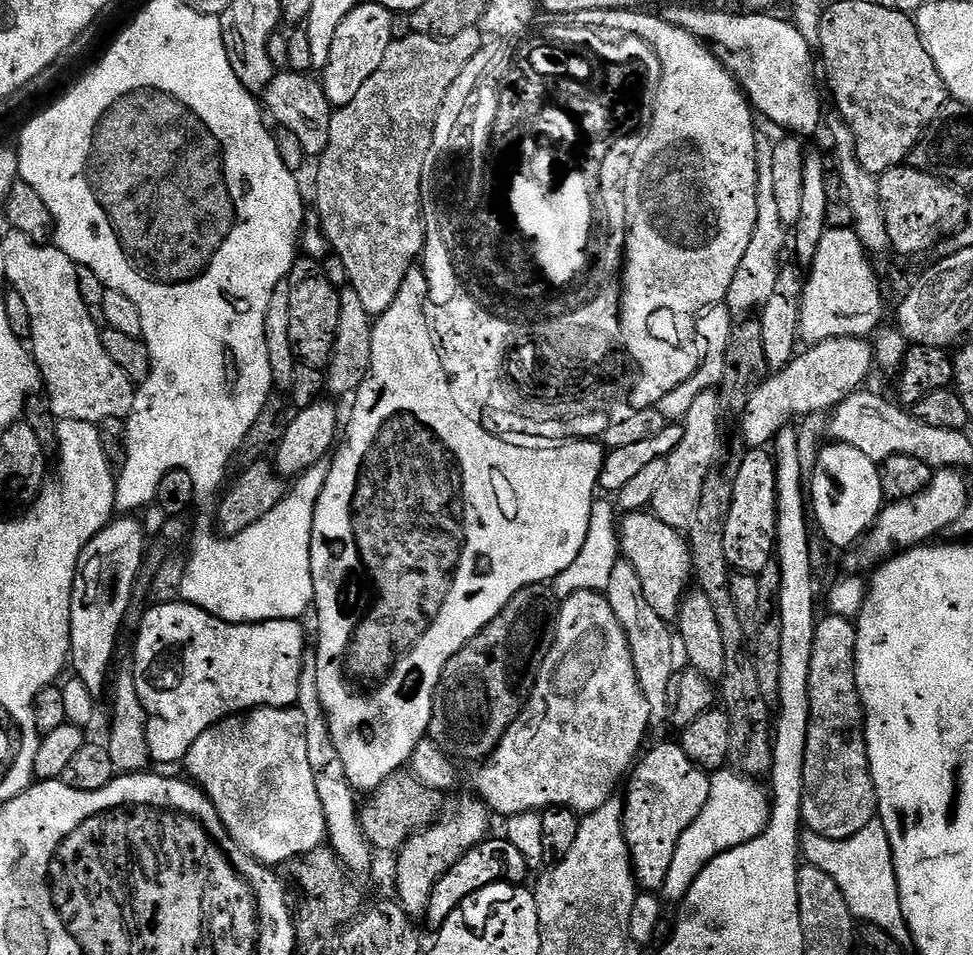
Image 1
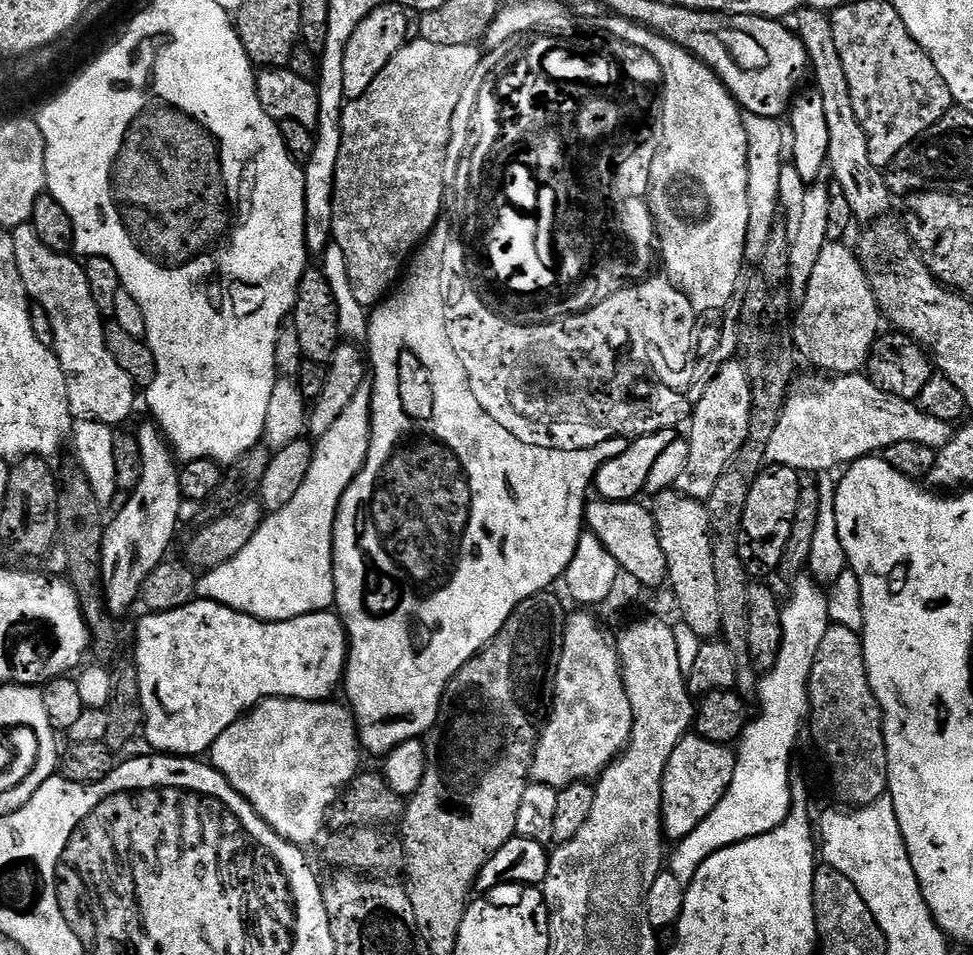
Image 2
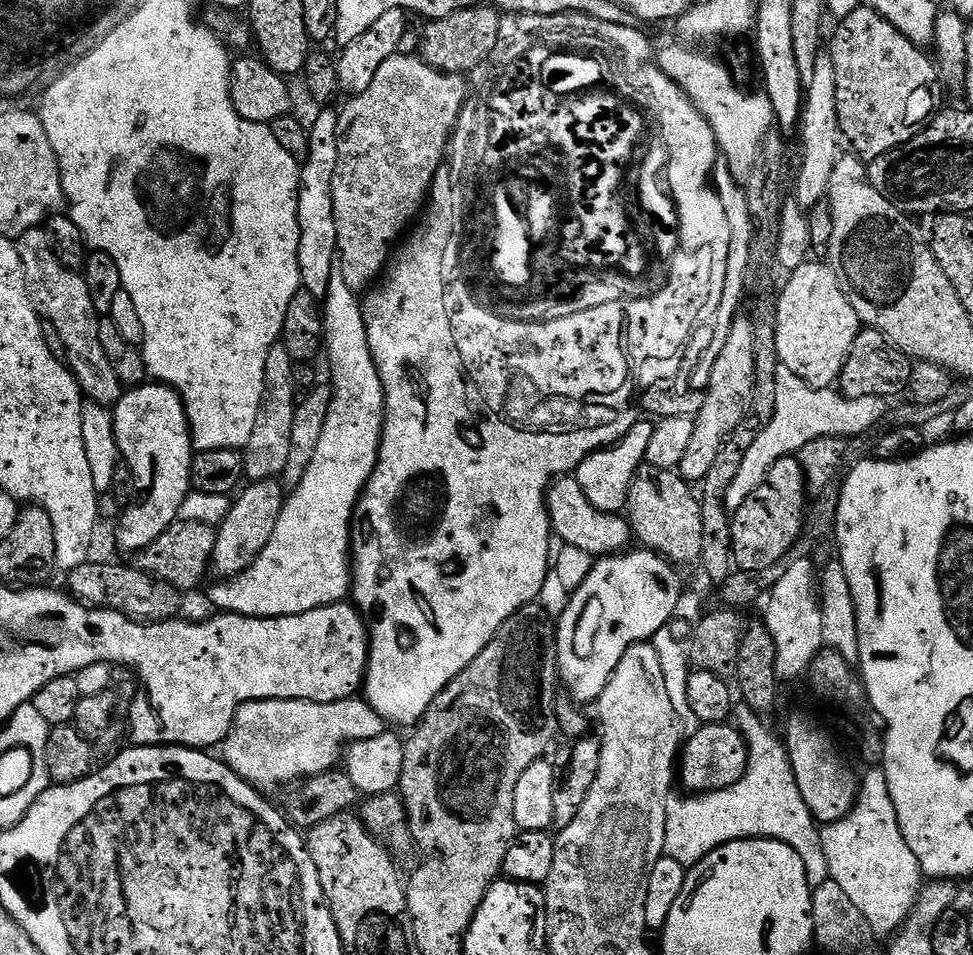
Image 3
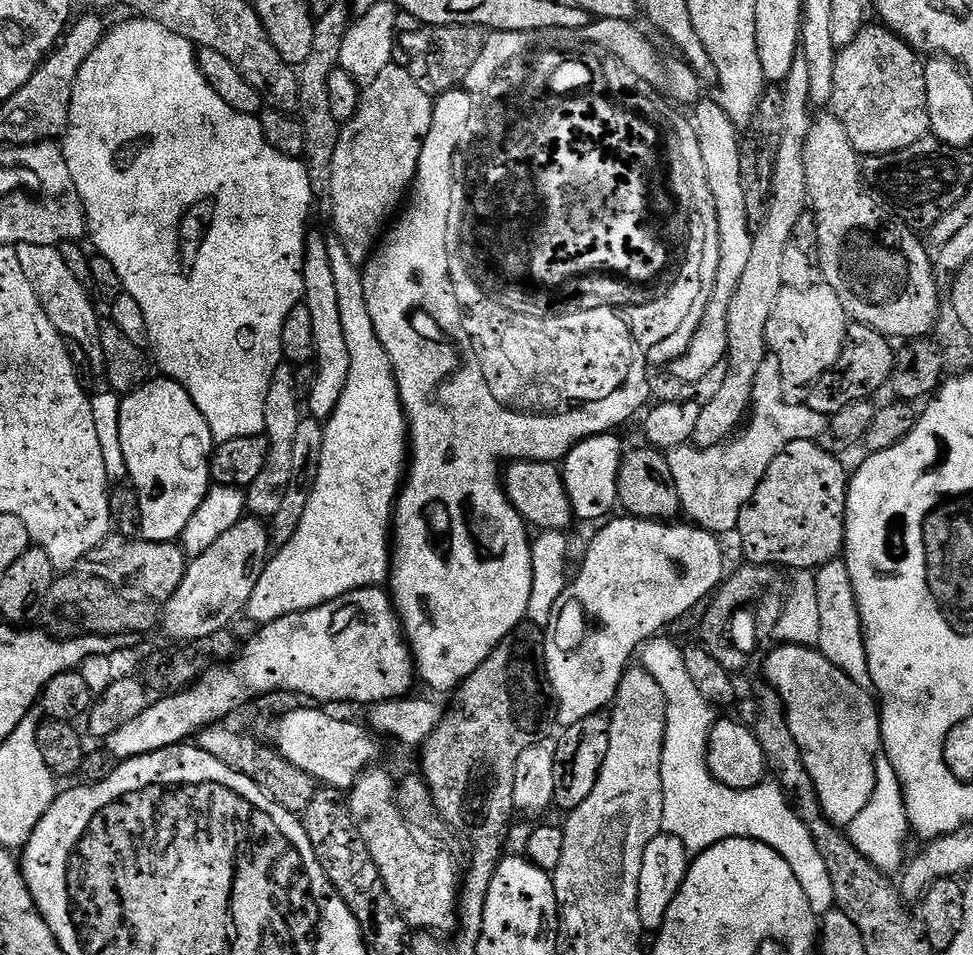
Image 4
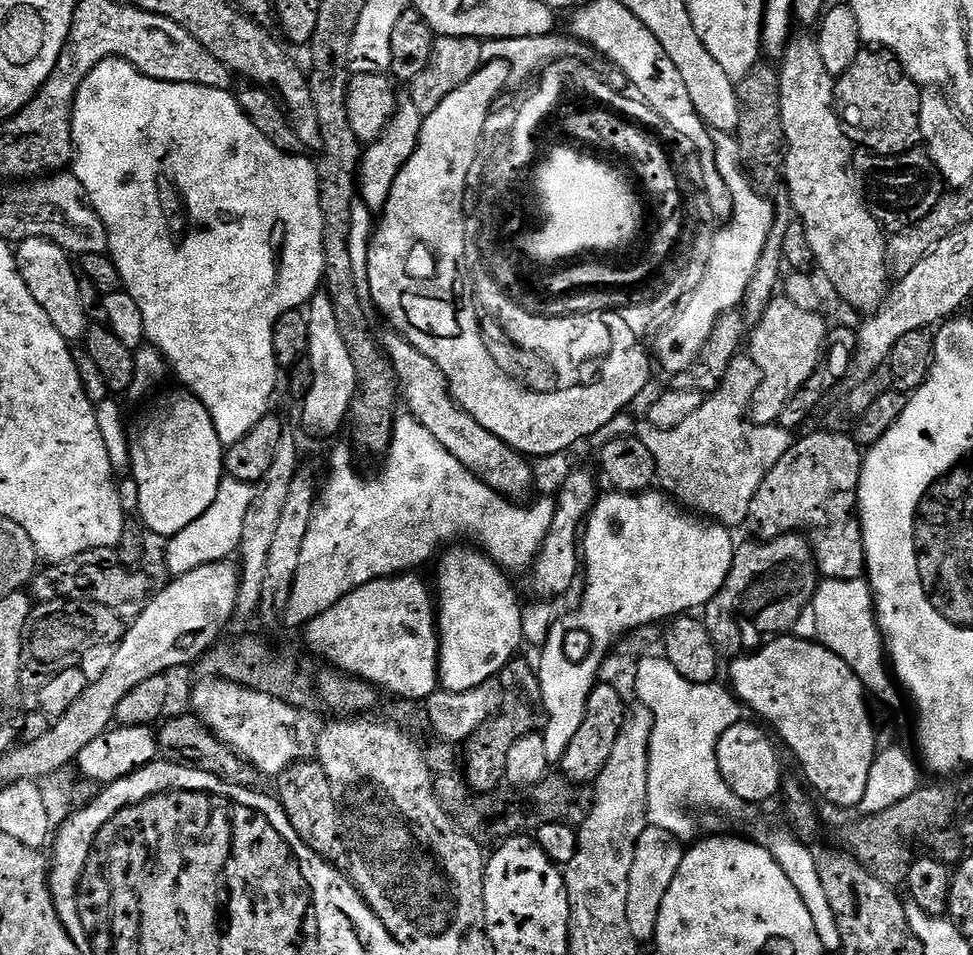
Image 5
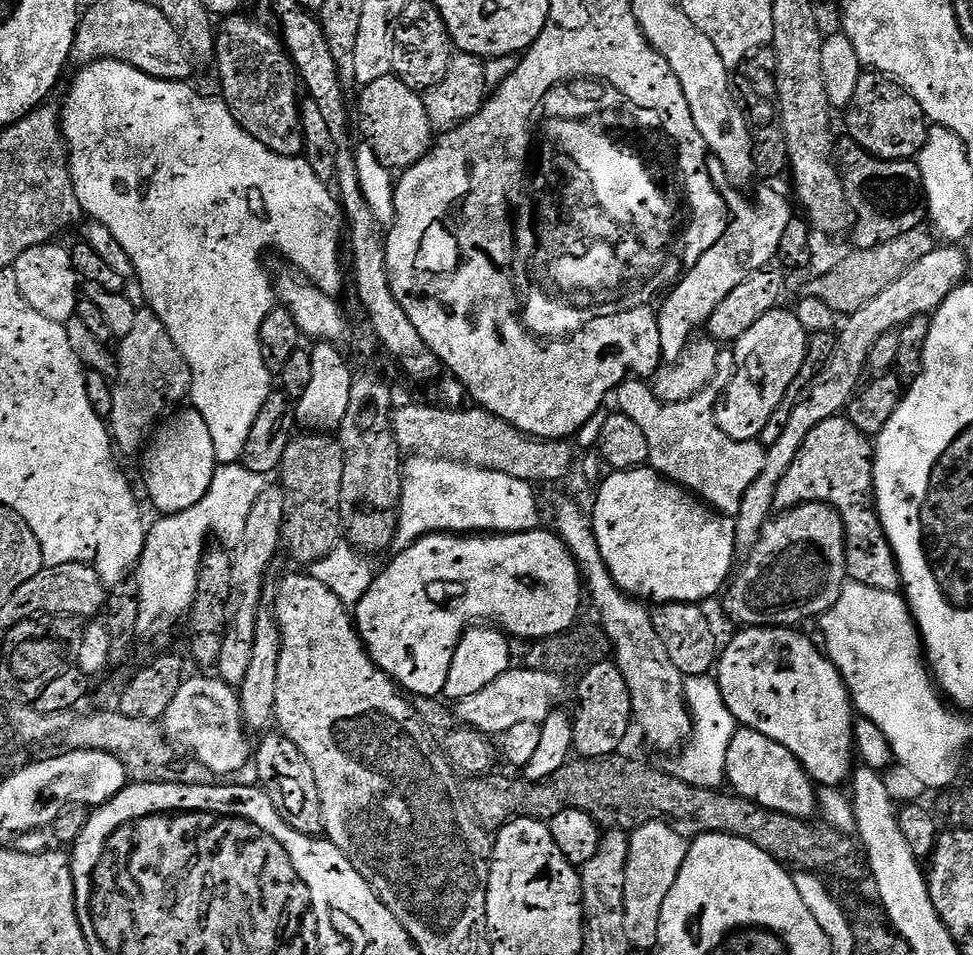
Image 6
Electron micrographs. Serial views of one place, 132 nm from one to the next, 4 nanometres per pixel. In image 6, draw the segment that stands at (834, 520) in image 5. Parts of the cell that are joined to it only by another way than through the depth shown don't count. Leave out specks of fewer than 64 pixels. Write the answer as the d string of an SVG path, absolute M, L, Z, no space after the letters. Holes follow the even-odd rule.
M847 415L826 418L826 422L814 426L814 430L806 434L806 442L802 442L794 462L790 462L790 470L786 470L786 474L782 474L782 480L778 482L772 506L776 510L796 508L800 504L828 504L835 508L844 523L848 580L862 586L874 586L878 590L900 592L900 568L896 564L896 556L892 553L882 522L876 515L873 459L873 441L866 434L862 434L862 430L858 430L858 426L854 426L854 422L850 422Z

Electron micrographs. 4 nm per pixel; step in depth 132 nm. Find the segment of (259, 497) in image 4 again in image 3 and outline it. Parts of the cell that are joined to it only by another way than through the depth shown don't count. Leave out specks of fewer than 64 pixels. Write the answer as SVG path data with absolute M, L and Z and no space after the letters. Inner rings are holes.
M277 342L266 356L264 400L260 403L252 437L244 452L244 475L249 481L274 480L280 478L286 470L298 405L296 370L298 370L297 365L293 363L284 343Z

